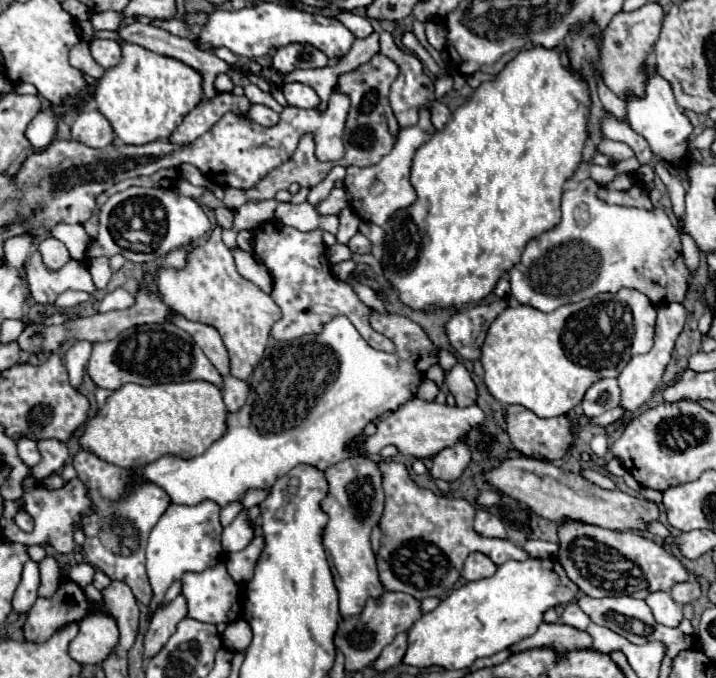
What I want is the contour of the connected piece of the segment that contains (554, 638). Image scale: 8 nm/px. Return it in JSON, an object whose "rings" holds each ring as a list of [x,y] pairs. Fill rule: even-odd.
{"rings":[[[542,623],[534,635],[524,637],[522,641],[514,643],[510,647],[512,653],[520,653],[532,647],[554,647],[556,651],[564,653],[570,649],[590,649],[592,647],[592,637],[580,629],[572,629],[570,625],[564,623]]]}

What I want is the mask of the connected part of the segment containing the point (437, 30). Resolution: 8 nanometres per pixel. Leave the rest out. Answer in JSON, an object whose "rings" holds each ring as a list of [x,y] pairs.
{"rings":[[[428,21],[426,23],[426,39],[428,39],[428,43],[434,49],[442,51],[444,45],[446,45],[446,29],[444,29],[444,25],[438,25],[434,21]]]}

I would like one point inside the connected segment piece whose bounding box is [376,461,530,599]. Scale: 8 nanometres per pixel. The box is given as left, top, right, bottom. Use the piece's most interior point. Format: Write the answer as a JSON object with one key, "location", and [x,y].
{"location":[425,540]}

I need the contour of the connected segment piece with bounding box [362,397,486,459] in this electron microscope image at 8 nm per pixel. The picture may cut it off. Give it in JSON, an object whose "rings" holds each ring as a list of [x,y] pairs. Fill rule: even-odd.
{"rings":[[[414,397],[412,401],[400,405],[400,409],[396,409],[394,413],[380,419],[376,435],[366,437],[362,443],[362,449],[364,453],[380,453],[382,447],[396,445],[400,453],[406,453],[412,457],[420,457],[420,459],[434,457],[440,449],[446,449],[448,445],[456,445],[456,441],[466,439],[470,429],[484,423],[486,423],[486,415],[478,405],[450,407],[450,405],[440,405],[436,401],[424,401]]]}

